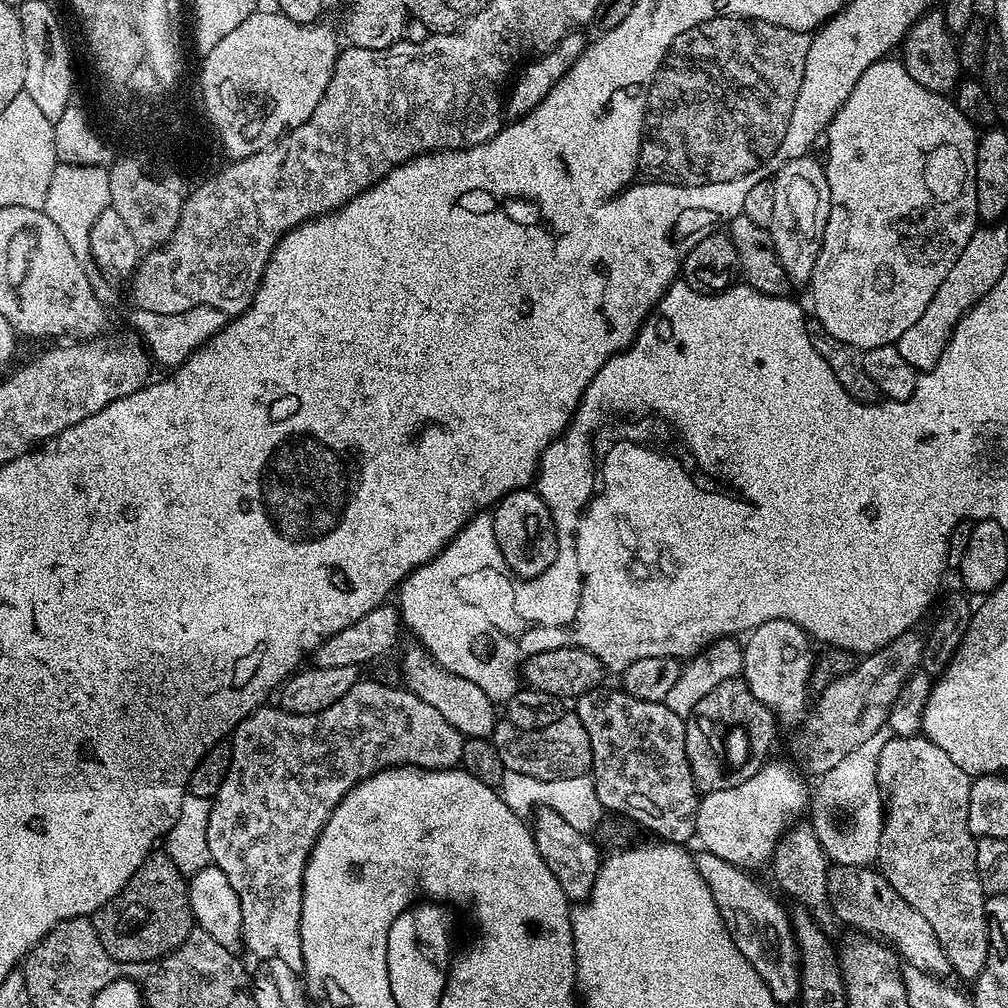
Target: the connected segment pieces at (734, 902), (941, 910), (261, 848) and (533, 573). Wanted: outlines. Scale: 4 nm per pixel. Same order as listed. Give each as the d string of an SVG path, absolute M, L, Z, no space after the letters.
M703 850L697 851L697 853L694 856L696 868L702 874L702 878L714 898L714 906L718 906L718 910L722 914L722 922L726 926L734 946L738 946L738 950L742 950L742 958L746 958L746 962L750 962L750 966L760 975L762 982L766 982L777 1005L795 1005L800 994L800 966L796 940L792 936L792 924L788 913L786 914L783 906L752 877L755 875L718 858L716 854L710 854Z
M923 734L892 736L882 748L877 766L879 768L878 781L883 789L883 795L886 797L884 829L882 830L881 846L877 854L879 871L887 878L889 886L898 890L898 894L902 898L906 898L906 902L910 902L910 906L914 906L914 910L918 910L918 914L922 914L922 918L926 918L926 922L930 922L930 930L934 930L934 934L946 954L951 971L953 973L957 972L962 979L968 980L968 982L975 981L977 974L984 968L984 963L988 957L988 919L984 913L986 897L982 886L978 882L978 870L974 866L974 850L976 849L977 837L970 834L970 826L968 825L970 786L973 777L968 776L966 770L962 770L962 766L956 765L950 759L950 754L946 754L946 750L942 750L942 746L934 746L934 742L927 740Z
M362 678L357 684L350 686L348 693L342 698L338 698L338 702L334 702L334 706L326 706L326 710L322 710L318 714L302 716L286 712L279 706L268 707L261 706L250 713L231 734L232 761L230 762L230 770L226 774L218 794L212 797L210 801L212 809L206 826L206 842L208 843L208 854L211 863L218 870L222 870L222 874L226 874L226 878L230 878L230 886L234 886L234 890L238 894L238 902L242 906L243 947L245 949L248 947L255 955L254 957L261 960L278 958L279 961L286 962L286 965L290 966L291 970L300 974L304 970L302 938L300 937L302 890L304 889L302 878L306 870L308 854L311 852L322 826L328 821L330 814L338 806L338 802L342 802L342 798L355 784L387 768L398 768L401 764L408 764L412 768L457 767L463 758L465 737L461 736L458 730L454 730L454 726L450 726L450 722L446 722L446 718L442 718L442 714L438 714L438 710L434 710L434 706L429 706L427 702L422 702L422 698L418 698L415 694L409 692L407 688L403 686L391 688L388 684L379 684L378 681L368 680L368 678Z
M531 487L514 490L494 505L491 514L494 538L498 538L498 550L502 550L502 558L506 558L507 571L525 580L535 580L543 574L554 562L558 542L552 515L539 492Z

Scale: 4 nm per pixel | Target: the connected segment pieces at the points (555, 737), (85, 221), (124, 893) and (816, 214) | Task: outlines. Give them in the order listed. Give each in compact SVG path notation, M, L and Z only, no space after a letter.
M566 714L562 718L558 718L558 722L554 722L554 726L546 726L546 730L534 730L533 732L518 730L504 718L497 723L490 739L497 747L499 757L502 758L502 766L505 772L526 774L535 780L557 780L558 778L587 776L592 771L590 738L586 734L586 726L582 726L582 722L575 714Z
M57 163L51 175L43 211L66 237L74 258L85 265L91 261L90 234L98 216L110 207L110 182L107 169L80 164Z
M153 851L144 859L142 866L134 870L130 882L126 882L126 886L122 886L122 890L118 890L118 894L114 894L110 902L106 902L97 910L91 917L91 922L111 960L137 966L163 961L165 956L184 945L194 927L192 908L188 905L188 880L178 870L178 866L174 866L167 852Z
M815 155L799 156L786 162L776 171L772 180L774 186L774 218L770 225L774 250L778 254L778 262L793 285L807 285L812 278L814 262L818 260L818 250L822 246L822 234L826 226L826 218L830 210L830 186L824 173L824 164L816 161Z

